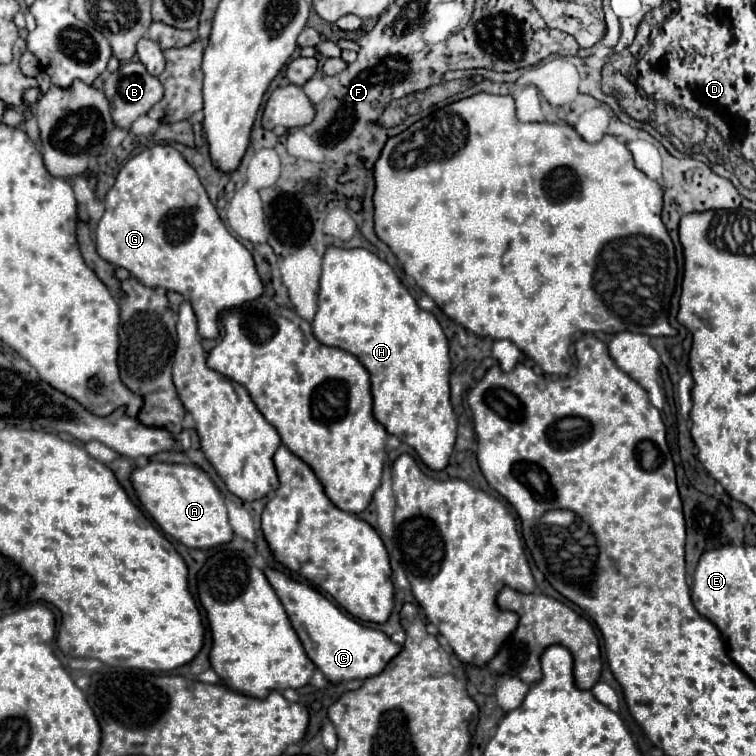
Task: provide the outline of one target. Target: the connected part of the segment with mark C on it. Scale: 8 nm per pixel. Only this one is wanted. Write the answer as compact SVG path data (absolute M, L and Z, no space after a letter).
M265 570L265 576L269 578L269 584L277 592L279 600L283 602L283 608L285 608L307 656L313 660L317 670L321 674L325 674L325 678L329 682L339 684L339 682L347 682L347 680L355 680L355 678L365 680L369 676L375 676L401 650L401 646L393 644L389 640L389 636L385 636L379 630L359 624L355 618L347 616L333 602L329 602L325 596L321 596L315 588L295 582L279 570Z

